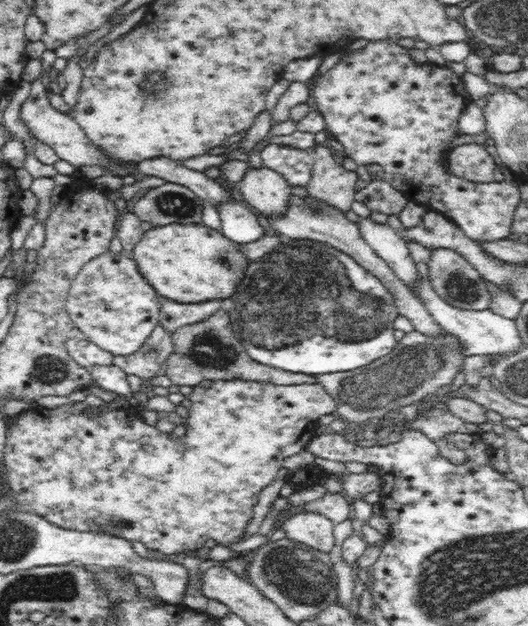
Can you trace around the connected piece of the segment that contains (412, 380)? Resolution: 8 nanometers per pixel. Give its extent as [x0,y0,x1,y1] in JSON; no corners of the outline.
[318,330,463,427]

